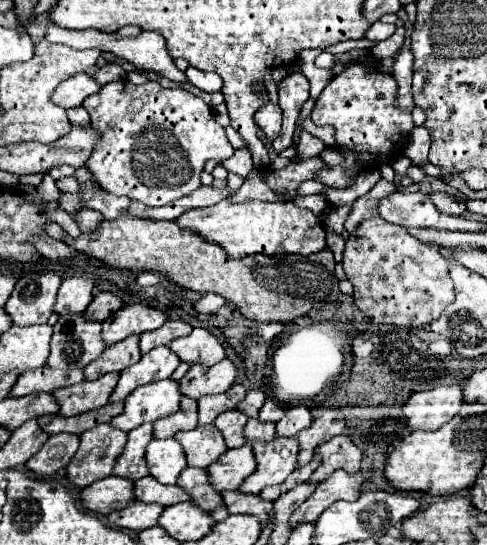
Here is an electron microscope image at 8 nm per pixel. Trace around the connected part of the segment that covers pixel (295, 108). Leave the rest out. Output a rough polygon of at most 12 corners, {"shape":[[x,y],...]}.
{"shape":[[301,72],[281,80],[281,134],[273,140],[277,152],[293,144],[293,134],[309,80]]}

